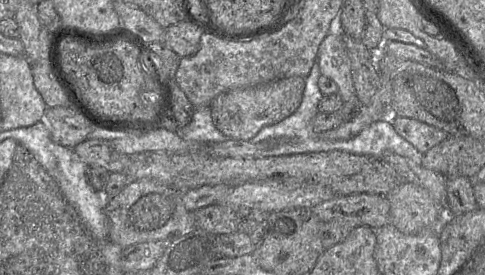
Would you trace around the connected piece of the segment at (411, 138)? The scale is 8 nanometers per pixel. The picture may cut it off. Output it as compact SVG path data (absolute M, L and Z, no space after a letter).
M392 115L390 118L398 134L422 154L425 154L449 136L447 132L417 119Z

